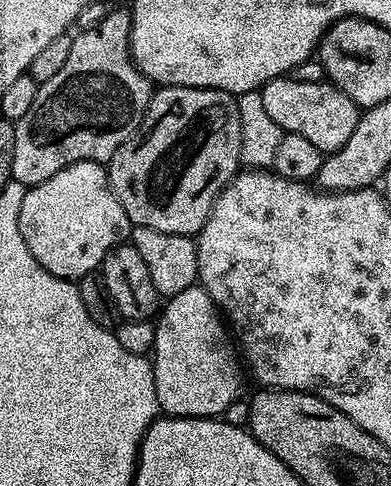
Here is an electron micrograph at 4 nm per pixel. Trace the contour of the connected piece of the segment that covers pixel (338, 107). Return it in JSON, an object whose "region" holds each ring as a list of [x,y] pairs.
{"region":[[[290,75],[279,76],[270,80],[261,89],[261,102],[269,118],[277,122],[277,126],[284,132],[301,134],[301,138],[309,138],[317,150],[330,154],[343,148],[345,142],[353,134],[353,126],[357,126],[359,113],[358,104],[353,103],[340,88],[330,82],[301,82]]]}

